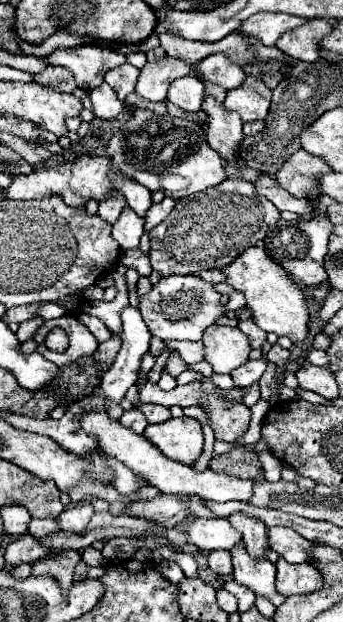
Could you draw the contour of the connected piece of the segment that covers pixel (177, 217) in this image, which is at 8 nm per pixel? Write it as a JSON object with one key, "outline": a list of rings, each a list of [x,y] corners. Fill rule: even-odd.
{"outline":[[[226,180],[206,192],[178,200],[170,216],[152,228],[150,264],[164,276],[198,274],[204,268],[224,268],[246,248],[264,238],[264,230],[280,220],[280,210],[260,196],[248,180]]]}

